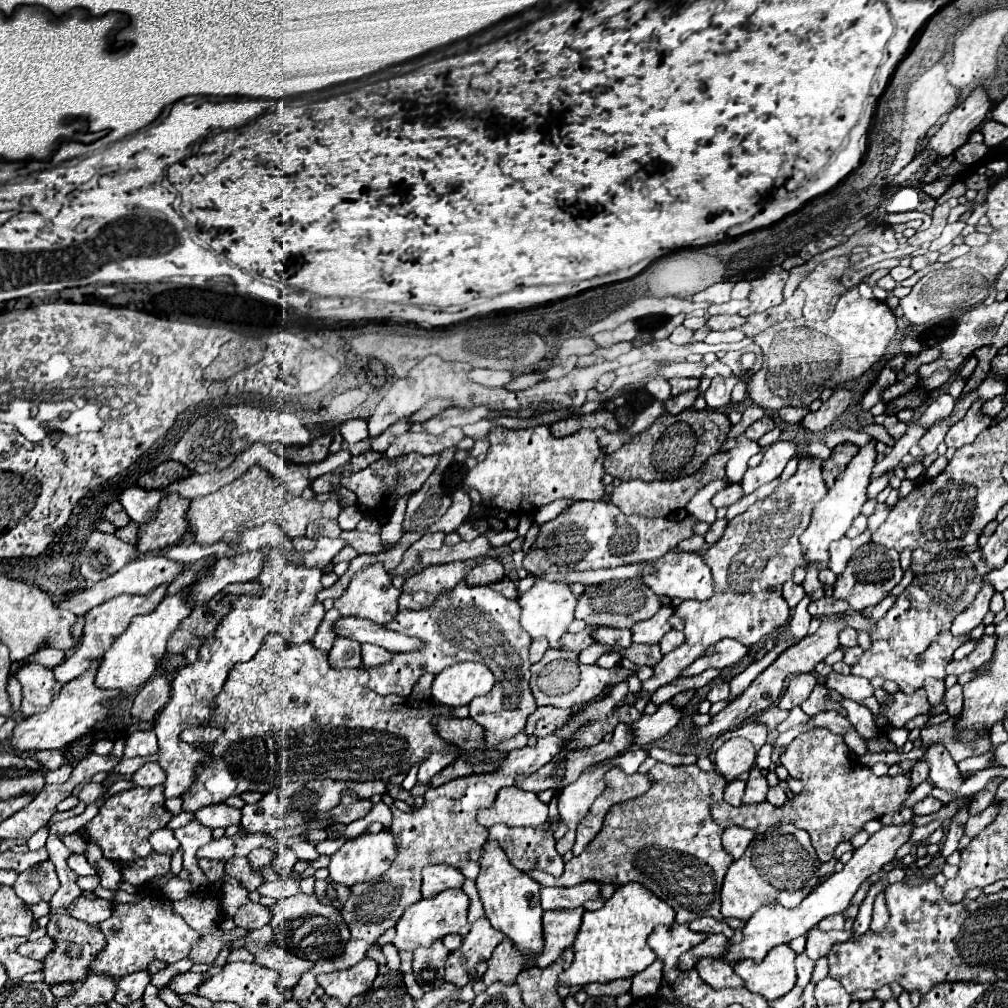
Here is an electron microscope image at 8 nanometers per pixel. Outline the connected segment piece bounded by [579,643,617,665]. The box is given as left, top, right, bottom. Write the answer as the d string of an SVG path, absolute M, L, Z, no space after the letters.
M593 643L589 648L586 648L579 654L579 661L582 664L593 665L602 654L607 653L612 649L617 650L616 648L610 648L608 646Z

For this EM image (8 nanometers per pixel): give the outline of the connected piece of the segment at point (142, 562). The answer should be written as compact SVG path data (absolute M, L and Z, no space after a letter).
M143 554L143 556L139 556L137 560L129 562L129 566L123 566L117 574L111 574L109 578L93 584L91 588L85 588L83 592L79 592L79 594L75 594L75 596L71 596L71 598L67 598L67 600L61 600L57 606L73 612L75 616L83 616L83 614L87 614L91 608L95 608L95 606L99 606L99 604L103 604L103 602L119 596L119 594L147 594L147 592L155 590L155 588L161 586L161 584L171 584L173 578L175 578L177 574L181 574L181 570L183 570L183 564L171 562L171 560L167 560L165 556Z

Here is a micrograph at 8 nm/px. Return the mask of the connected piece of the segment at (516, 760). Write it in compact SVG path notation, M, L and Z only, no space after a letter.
M549 734L545 738L539 738L537 746L533 748L525 746L509 752L507 758L501 760L499 766L489 774L471 774L447 782L439 788L429 788L423 794L425 804L419 810L403 812L397 806L391 806L391 830L399 838L399 854L393 866L381 878L377 878L377 882L363 882L349 888L351 896L347 898L347 902L341 904L341 916L345 918L345 924L351 932L345 954L333 960L317 960L315 966L309 972L305 972L301 976L301 982L297 982L297 986L293 988L293 1000L309 998L313 994L313 990L317 988L313 972L343 970L361 962L365 958L365 952L377 942L377 938L397 924L403 910L421 900L421 868L431 862L447 862L459 868L461 862L467 860L467 852L473 848L481 848L489 836L487 828L477 824L477 812L481 808L489 808L503 786L515 786L515 778L519 774L533 774L533 770L545 766L545 762L549 762L559 750L561 740L555 734Z

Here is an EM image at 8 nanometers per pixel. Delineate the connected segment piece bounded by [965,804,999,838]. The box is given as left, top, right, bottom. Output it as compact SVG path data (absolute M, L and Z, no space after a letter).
M991 804L983 814L971 816L969 822L965 824L965 834L967 834L969 838L977 836L985 826L989 826L989 822L993 822L993 818L997 816L997 812L999 812L999 806L997 806L997 804Z

